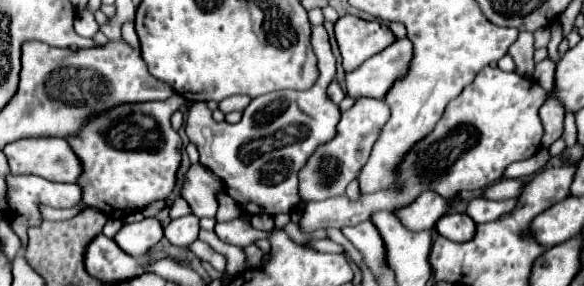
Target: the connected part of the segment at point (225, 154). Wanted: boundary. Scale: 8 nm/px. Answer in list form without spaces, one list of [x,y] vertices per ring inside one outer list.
[[[323,25],[313,27],[313,51],[319,59],[321,75],[311,89],[307,89],[307,91],[287,91],[285,89],[285,91],[271,91],[267,95],[261,95],[249,103],[249,107],[243,111],[241,121],[235,125],[231,125],[227,121],[217,123],[211,117],[211,111],[205,103],[193,103],[189,109],[187,123],[185,123],[185,133],[187,133],[189,141],[193,141],[197,145],[203,165],[209,167],[217,177],[223,179],[223,183],[227,185],[225,193],[229,197],[233,197],[243,207],[243,211],[249,215],[291,213],[293,207],[299,205],[297,171],[305,165],[307,157],[311,157],[311,153],[321,143],[331,141],[331,137],[335,137],[335,133],[337,133],[337,123],[341,119],[341,111],[325,93],[327,85],[335,79],[335,57],[331,53],[329,37],[327,37],[327,31]]]

